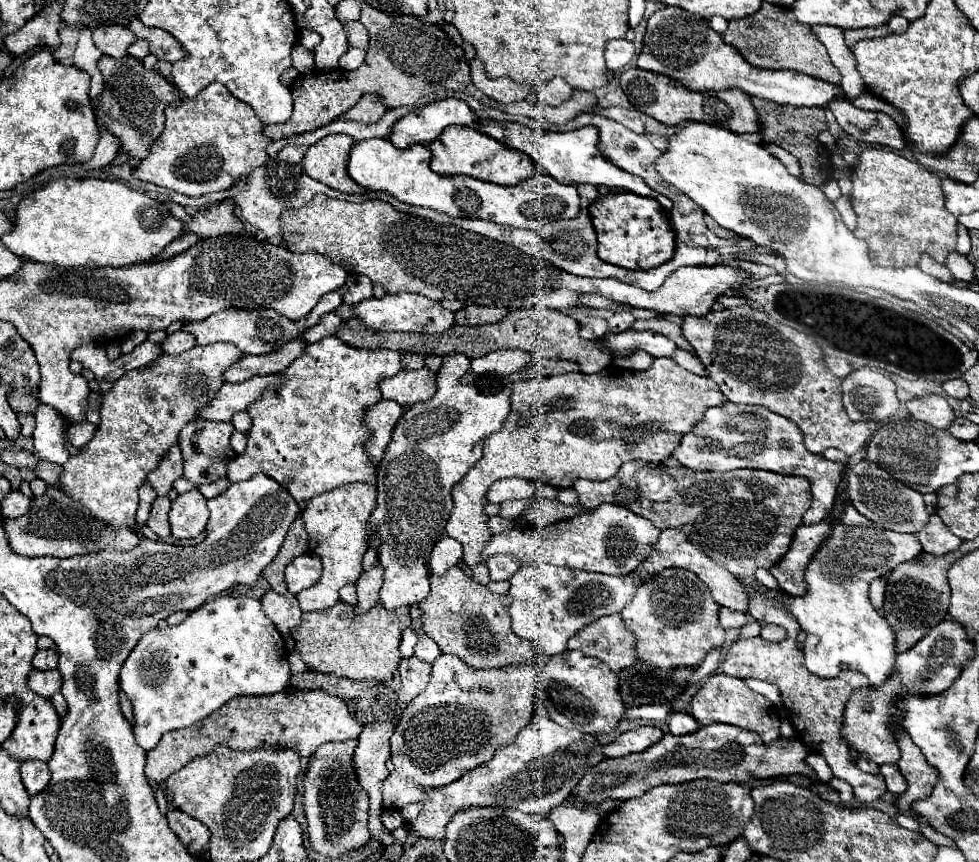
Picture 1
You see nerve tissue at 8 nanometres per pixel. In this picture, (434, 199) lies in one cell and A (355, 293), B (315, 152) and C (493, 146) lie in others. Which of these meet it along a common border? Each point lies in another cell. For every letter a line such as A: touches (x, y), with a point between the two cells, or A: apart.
A: apart
B: touches (348, 171)
C: touches (473, 176)

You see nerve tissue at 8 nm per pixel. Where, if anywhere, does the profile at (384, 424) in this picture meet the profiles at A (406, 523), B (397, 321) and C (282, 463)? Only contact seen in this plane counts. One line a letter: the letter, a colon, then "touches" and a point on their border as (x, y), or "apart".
A: touches (390, 438)
B: apart
C: touches (370, 432)

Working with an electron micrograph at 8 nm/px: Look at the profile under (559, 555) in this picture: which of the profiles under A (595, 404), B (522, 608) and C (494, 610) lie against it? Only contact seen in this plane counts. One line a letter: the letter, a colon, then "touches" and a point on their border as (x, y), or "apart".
A: touches (485, 546)
B: touches (580, 569)
C: apart

